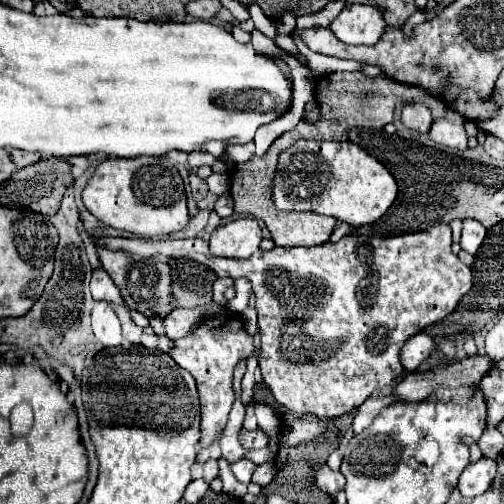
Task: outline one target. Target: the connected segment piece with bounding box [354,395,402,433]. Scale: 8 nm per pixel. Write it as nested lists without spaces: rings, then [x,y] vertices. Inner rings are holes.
[[[386,395],[386,397],[368,397],[360,407],[358,407],[358,415],[354,417],[354,433],[362,433],[372,421],[374,417],[378,417],[380,409],[382,407],[388,407],[388,405],[394,405],[402,401],[400,397],[396,395]]]

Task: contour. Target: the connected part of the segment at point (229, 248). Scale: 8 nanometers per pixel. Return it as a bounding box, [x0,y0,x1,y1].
[210,219,262,259]

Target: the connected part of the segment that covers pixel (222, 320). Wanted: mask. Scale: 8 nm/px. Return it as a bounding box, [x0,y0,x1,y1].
[170,311,254,447]

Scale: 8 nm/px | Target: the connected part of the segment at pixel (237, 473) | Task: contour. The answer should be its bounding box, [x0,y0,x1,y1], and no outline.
[230,459,256,483]

